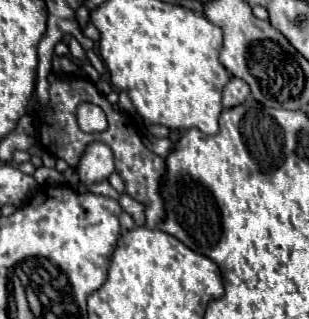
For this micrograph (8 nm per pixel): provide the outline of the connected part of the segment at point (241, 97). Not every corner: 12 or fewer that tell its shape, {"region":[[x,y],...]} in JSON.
{"region":[[233,76],[223,90],[223,106],[235,108],[251,94],[249,84]]}

